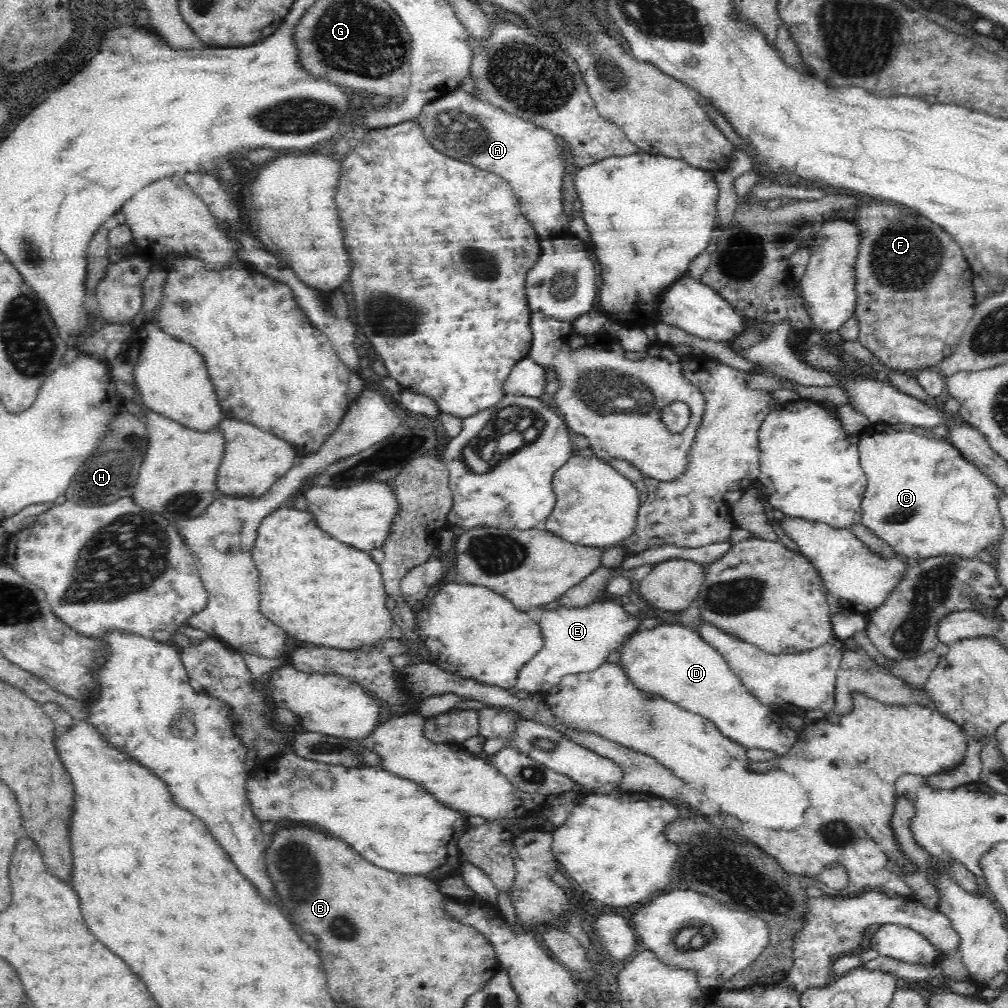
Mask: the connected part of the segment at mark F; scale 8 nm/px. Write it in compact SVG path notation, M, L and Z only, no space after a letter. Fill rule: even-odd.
M870 204L860 208L860 212L855 214L852 223L856 224L860 231L860 253L855 267L856 274L856 295L857 302L855 306L855 316L859 321L860 333L858 340L878 359L884 366L889 369L894 368L897 371L912 370L920 367L936 367L945 358L942 355L944 348L949 346L954 348L955 344L964 335L966 324L971 322L972 314L974 314L977 302L974 297L972 270L964 260L964 254L960 250L960 246L952 240L950 234L946 234L940 226L932 224L930 220L922 218L922 216L914 216L908 214L908 208L900 208L900 206L886 206L886 204Z

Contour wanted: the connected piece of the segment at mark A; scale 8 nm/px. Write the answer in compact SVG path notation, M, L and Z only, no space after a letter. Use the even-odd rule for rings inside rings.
M459 86L425 104L416 122L436 150L507 180L522 206L521 212L541 240L568 234L570 222L562 205L562 182L566 174L564 150L554 133L508 114Z

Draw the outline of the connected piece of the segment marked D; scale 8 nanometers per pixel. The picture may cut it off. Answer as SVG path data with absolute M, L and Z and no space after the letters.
M664 624L632 635L622 646L618 663L636 688L648 695L660 695L684 710L712 721L723 736L747 750L770 750L788 755L798 741L798 732L791 730L782 717L760 702L732 671L728 661L696 630L678 624Z

